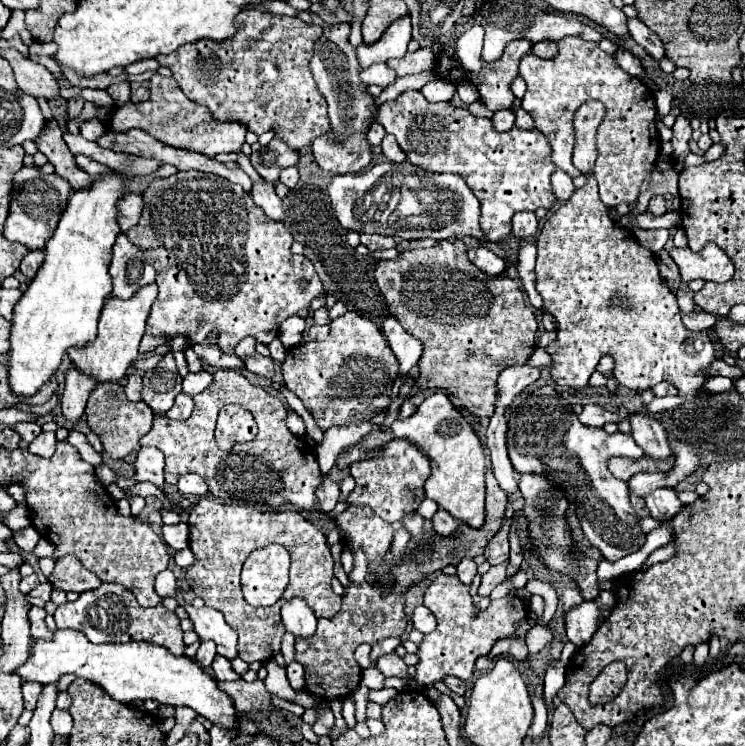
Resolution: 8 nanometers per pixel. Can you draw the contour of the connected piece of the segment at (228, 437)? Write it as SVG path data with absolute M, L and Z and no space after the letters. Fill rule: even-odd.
M229 404L221 408L215 428L215 440L223 452L229 452L235 444L255 440L255 436L257 436L257 424L251 412L247 412L239 404Z

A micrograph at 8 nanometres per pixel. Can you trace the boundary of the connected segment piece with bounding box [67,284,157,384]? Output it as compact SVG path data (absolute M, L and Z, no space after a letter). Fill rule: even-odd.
M157 284L143 286L131 300L107 300L99 318L97 340L83 348L71 348L71 352L67 352L75 368L81 370L85 376L97 380L99 384L119 382L123 376L127 376L127 368L133 366L133 362L137 360L139 342L145 332L145 322L149 318L149 310L155 300L157 300Z

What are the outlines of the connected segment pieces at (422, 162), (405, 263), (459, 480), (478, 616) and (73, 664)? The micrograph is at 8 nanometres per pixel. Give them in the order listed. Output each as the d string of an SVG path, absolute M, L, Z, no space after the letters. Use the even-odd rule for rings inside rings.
M407 90L403 92L397 100L385 102L379 106L377 122L391 132L401 150L407 154L407 160L423 170L429 172L449 172L449 174L459 174L467 186L473 190L473 194L481 202L481 218L479 226L487 240L499 242L505 240L511 234L511 218L515 212L521 210L537 210L539 206L551 208L555 204L555 196L551 196L551 172L555 170L551 162L551 148L547 144L547 138L539 130L521 130L521 128L511 128L507 132L497 132L491 126L489 118L477 118L469 114L465 108L457 108L451 102L437 102L431 104L425 100L425 96L417 90Z
M441 240L433 248L405 250L397 260L379 260L375 266L375 280L389 304L389 314L395 316L409 334L425 344L419 360L421 376L411 394L423 388L441 388L453 394L471 414L491 418L499 398L497 378L501 370L507 366L527 364L535 350L537 320L517 282L509 276L487 276L481 272L467 258L467 246L461 240Z
M441 392L425 398L413 416L407 420L395 420L391 424L393 440L407 440L425 456L429 456L433 478L425 482L425 496L445 508L455 520L471 528L479 528L485 520L486 459L481 442L469 422L453 408L449 398Z
M439 574L429 584L423 604L437 618L437 628L421 640L419 650L415 652L419 656L415 678L423 686L433 684L435 680L441 680L447 674L457 676L461 680L469 680L473 676L475 660L479 656L487 656L497 640L513 638L517 634L517 624L529 616L529 604L519 596L491 600L487 610L477 610L473 606L473 598L467 586L461 584L457 576L449 574Z
M55 630L51 640L37 640L33 652L25 664L15 670L23 680L35 680L41 684L57 682L65 674L75 674L97 686L101 686L113 700L129 704L135 700L157 700L159 704L189 706L197 714L211 720L215 726L235 728L235 708L231 698L217 688L217 682L191 658L171 656L161 646L147 642L129 644L93 644L81 632Z

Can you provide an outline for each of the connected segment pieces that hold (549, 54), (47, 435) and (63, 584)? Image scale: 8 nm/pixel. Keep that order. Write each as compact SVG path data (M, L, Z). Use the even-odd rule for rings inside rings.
M539 42L539 44L533 44L533 50L531 50L535 56L539 58L545 58L545 60L553 60L557 56L557 44L555 42Z
M41 432L31 444L29 444L29 450L37 456L43 456L43 458L51 458L53 452L55 452L55 446L57 446L57 438L55 438L55 432Z
M63 556L55 562L55 568L49 576L49 582L59 590L87 592L101 586L101 580L93 576L75 556Z

